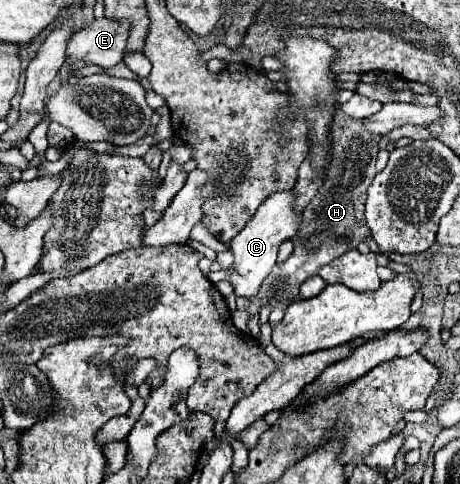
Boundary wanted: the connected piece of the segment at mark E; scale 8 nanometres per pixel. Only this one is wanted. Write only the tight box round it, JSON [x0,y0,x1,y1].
[67,18,129,68]

